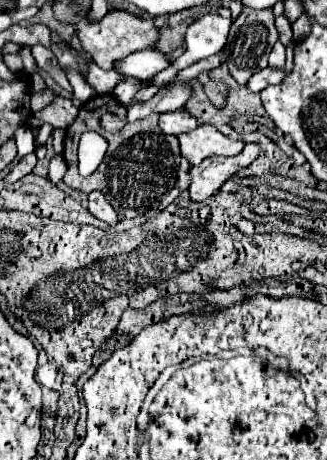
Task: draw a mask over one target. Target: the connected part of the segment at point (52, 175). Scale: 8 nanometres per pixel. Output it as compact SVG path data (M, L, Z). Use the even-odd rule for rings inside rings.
M55 155L55 157L51 159L51 163L49 163L49 181L51 181L53 185L57 185L57 183L63 179L65 171L67 171L67 167L65 167L63 155Z

